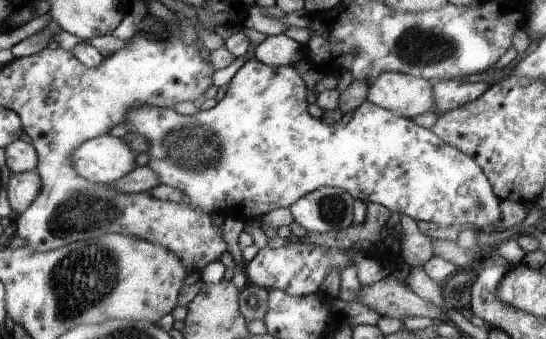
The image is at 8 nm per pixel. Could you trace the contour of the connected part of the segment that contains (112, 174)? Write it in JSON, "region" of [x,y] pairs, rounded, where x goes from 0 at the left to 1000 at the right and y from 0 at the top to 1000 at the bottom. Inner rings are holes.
{"region":[[[190,392],[141,425],[126,460],[126,484],[145,525],[196,546],[249,496],[244,472],[251,457],[225,407]]]}

